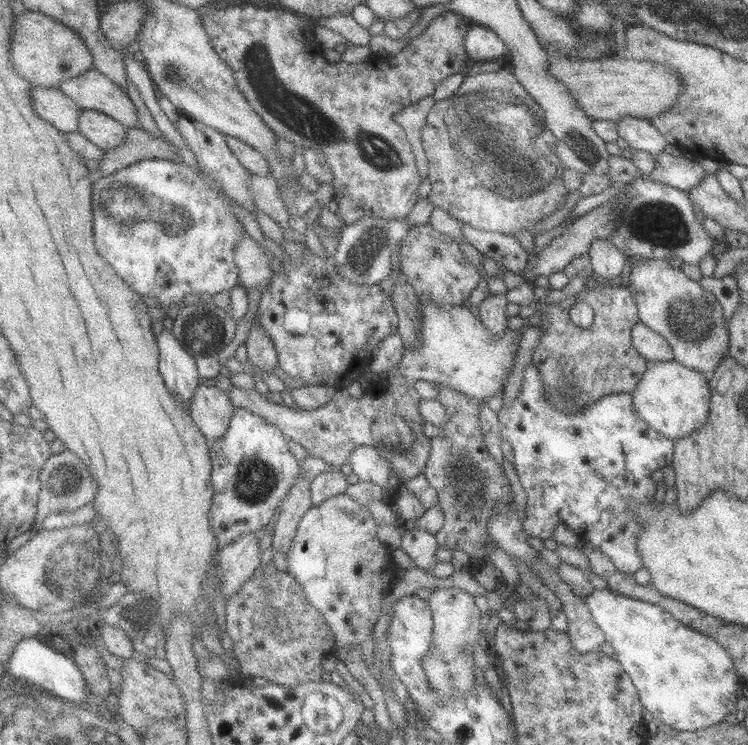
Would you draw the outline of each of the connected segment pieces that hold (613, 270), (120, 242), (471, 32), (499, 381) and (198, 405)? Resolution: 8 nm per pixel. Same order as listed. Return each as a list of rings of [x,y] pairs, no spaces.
[[[596,239],[592,243],[588,254],[593,272],[607,279],[620,276],[629,260],[627,255],[617,250],[609,239]]]
[[[144,159],[140,162],[120,170],[116,174],[102,177],[95,182],[95,238],[100,246],[100,252],[104,254],[104,258],[108,258],[108,262],[112,262],[112,266],[116,266],[116,270],[120,270],[120,274],[124,274],[124,278],[128,278],[128,283],[138,291],[150,297],[155,297],[160,302],[163,312],[169,309],[170,306],[184,306],[186,296],[188,294],[222,294],[224,290],[232,292],[238,285],[241,284],[241,269],[238,267],[235,258],[235,251],[238,244],[242,240],[243,232],[247,232],[240,222],[239,216],[236,216],[232,205],[228,202],[232,198],[228,197],[223,190],[223,187],[216,181],[214,176],[202,172],[196,172],[192,166],[188,166],[183,162],[172,161],[168,159]]]
[[[470,26],[464,38],[464,48],[468,58],[492,61],[507,55],[508,47],[500,37],[488,27]]]
[[[428,301],[419,303],[418,310],[421,316],[420,345],[405,351],[398,364],[400,375],[415,381],[428,380],[432,384],[440,384],[466,396],[484,400],[504,390],[520,348],[520,341],[515,342],[519,330],[512,331],[507,326],[504,335],[496,337],[464,304],[442,307],[434,301]]]
[[[216,385],[198,387],[190,404],[192,416],[210,440],[223,439],[231,428],[238,407],[229,391]]]

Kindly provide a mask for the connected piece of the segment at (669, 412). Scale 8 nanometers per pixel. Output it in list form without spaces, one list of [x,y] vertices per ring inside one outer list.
[[[676,361],[654,362],[631,392],[636,414],[670,440],[684,438],[708,420],[712,390],[702,372]]]

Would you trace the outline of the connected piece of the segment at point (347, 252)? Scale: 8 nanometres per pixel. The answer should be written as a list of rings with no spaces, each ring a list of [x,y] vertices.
[[[383,217],[360,219],[342,229],[341,246],[335,255],[335,263],[341,275],[352,284],[380,284],[392,274],[392,256],[398,245],[409,234],[412,225],[404,219],[389,220]]]

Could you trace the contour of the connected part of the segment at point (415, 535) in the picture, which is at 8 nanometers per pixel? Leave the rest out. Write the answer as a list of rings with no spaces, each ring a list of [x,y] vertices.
[[[408,525],[402,533],[400,547],[414,560],[416,566],[428,573],[432,572],[437,563],[435,553],[438,548],[434,534]]]

